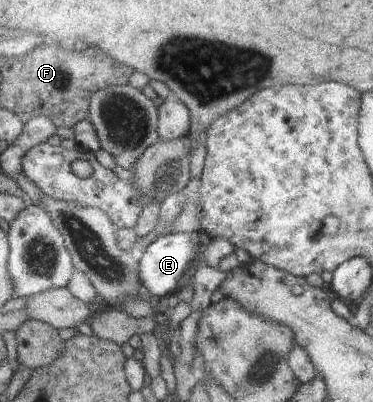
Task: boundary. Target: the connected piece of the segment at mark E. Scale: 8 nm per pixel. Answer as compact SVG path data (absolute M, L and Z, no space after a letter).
M176 232L153 240L151 244L139 254L141 263L141 279L144 287L152 294L152 298L169 296L179 290L184 281L193 274L197 259L203 252L201 249L199 232Z

